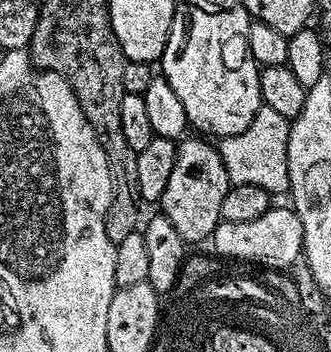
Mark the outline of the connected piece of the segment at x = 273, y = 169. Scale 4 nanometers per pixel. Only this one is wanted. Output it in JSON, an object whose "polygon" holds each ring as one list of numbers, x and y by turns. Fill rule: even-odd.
{"polygon":[[262,105,257,116,253,116,253,124,249,124,245,132,218,139,219,155,225,164,225,172,231,185,257,184,257,188,265,188,273,196,283,193,286,195,291,189,287,163,290,131,291,124,288,118,275,112,273,108]]}

